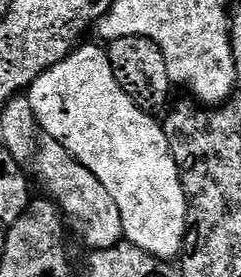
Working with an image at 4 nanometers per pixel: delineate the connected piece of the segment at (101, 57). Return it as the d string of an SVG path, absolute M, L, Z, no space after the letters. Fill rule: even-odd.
M100 44L84 45L74 48L65 60L39 75L39 79L29 86L27 96L40 132L63 143L76 161L83 163L83 167L87 167L87 171L107 187L111 199L115 199L119 207L119 215L123 215L124 240L128 244L147 251L152 257L180 258L189 223L189 204L167 143L164 124L154 114L143 112L125 94L123 87L119 87L115 71L111 71L108 52Z

